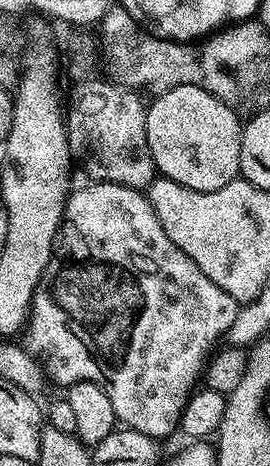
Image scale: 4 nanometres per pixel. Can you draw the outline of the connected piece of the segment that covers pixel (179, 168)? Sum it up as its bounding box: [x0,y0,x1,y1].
[146,86,243,192]

